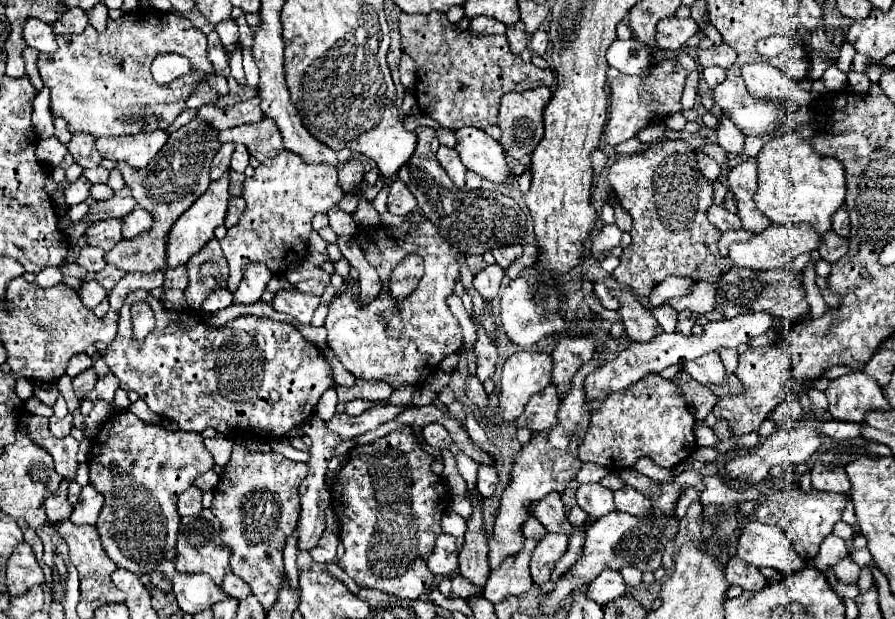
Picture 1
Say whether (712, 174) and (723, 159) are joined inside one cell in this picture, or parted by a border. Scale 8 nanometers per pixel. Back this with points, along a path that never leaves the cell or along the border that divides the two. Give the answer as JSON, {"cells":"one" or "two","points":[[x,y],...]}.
{"cells":"two","points":[[700,149],[703,152],[706,152],[709,156],[711,156],[711,158],[714,158],[723,170]]}

